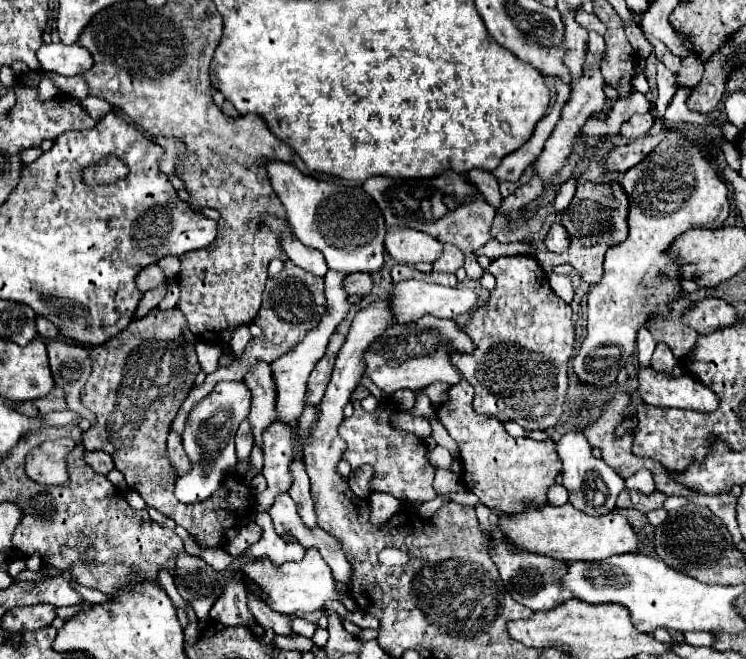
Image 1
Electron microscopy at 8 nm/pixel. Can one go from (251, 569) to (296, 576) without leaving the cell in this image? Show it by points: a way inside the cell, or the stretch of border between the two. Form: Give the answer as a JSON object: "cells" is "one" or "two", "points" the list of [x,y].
{"cells":"one","points":[[295,578]]}

